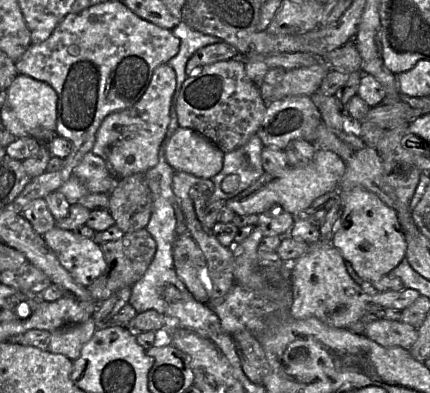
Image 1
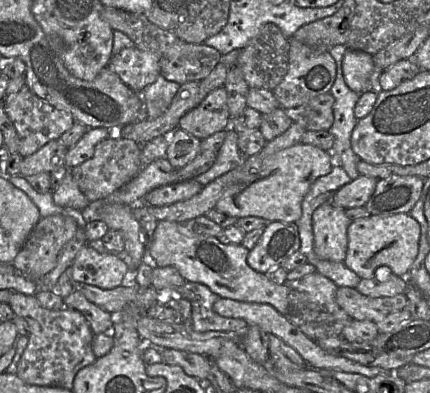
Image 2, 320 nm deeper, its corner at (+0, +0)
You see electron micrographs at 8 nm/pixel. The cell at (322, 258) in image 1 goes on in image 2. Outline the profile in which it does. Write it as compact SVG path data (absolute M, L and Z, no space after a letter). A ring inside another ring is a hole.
M325 203L314 211L314 251L319 258L344 262L348 249L348 227L351 223L345 210Z

